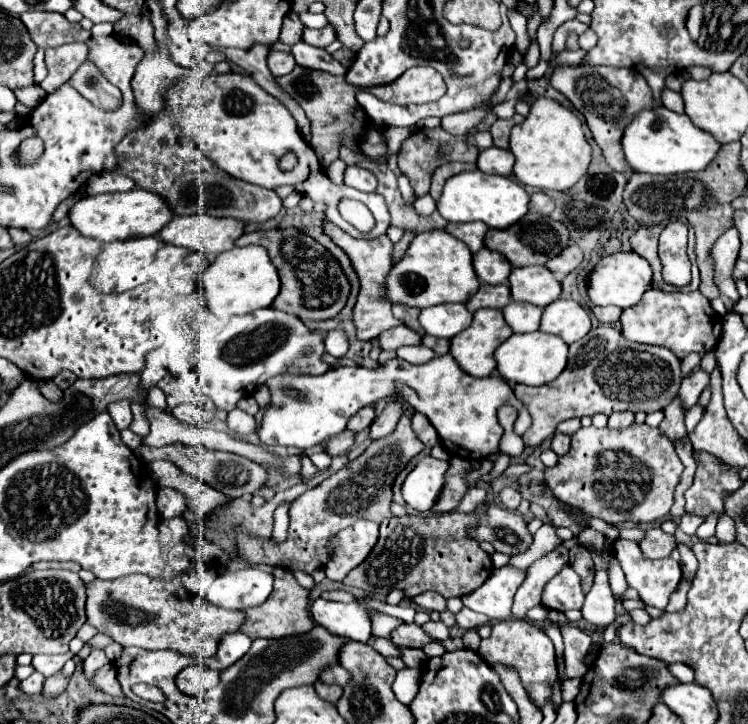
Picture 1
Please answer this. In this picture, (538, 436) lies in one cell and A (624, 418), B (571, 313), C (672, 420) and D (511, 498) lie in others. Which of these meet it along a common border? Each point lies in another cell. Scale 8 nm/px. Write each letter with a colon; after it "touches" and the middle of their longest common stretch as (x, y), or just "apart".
A: touches (622, 411)
B: touches (581, 337)
C: touches (670, 403)
D: apart

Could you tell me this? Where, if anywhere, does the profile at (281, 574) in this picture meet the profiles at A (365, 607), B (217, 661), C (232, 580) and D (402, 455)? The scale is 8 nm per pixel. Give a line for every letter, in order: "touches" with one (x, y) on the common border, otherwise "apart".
A: touches (311, 614)
B: touches (246, 634)
C: touches (268, 596)
D: touches (283, 567)

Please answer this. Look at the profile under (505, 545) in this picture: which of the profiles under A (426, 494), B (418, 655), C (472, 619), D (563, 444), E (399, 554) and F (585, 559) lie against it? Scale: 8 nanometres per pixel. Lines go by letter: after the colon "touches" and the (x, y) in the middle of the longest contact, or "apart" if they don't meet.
A: apart
B: apart
C: apart
D: apart
E: touches (475, 527)
F: apart

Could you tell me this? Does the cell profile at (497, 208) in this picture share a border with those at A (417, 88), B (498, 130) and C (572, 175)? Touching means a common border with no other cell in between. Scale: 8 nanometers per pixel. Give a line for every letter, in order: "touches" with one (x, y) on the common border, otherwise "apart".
A: apart
B: apart
C: touches (520, 183)

